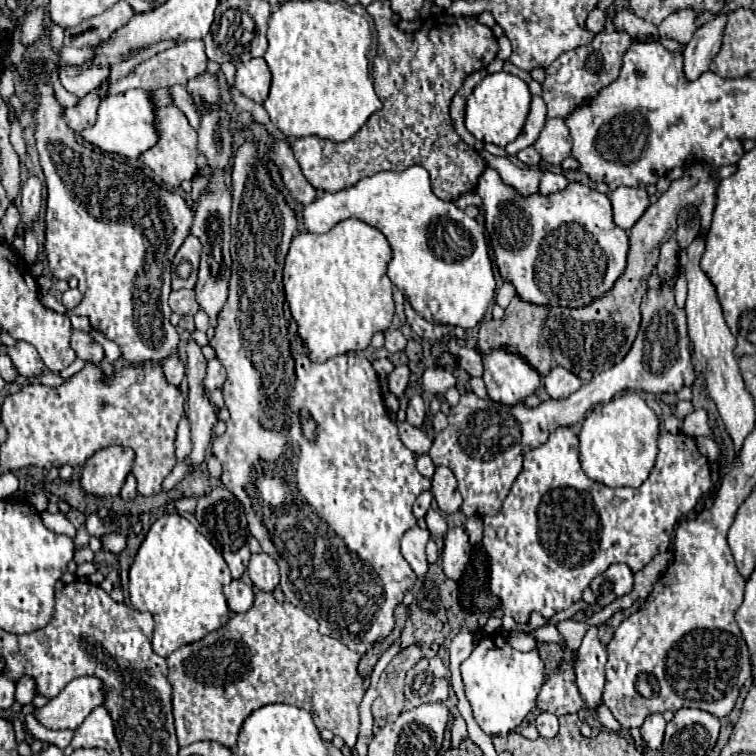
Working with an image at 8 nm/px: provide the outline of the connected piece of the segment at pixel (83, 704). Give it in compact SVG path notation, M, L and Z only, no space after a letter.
M93 676L75 678L59 696L51 698L43 708L37 708L35 718L51 730L75 730L85 716L103 704L103 684Z

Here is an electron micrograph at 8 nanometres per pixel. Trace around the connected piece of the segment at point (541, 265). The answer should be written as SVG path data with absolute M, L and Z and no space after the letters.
M491 168L481 174L475 192L483 200L485 230L489 234L499 274L503 280L515 286L521 300L529 304L581 308L605 296L605 292L609 292L609 288L613 288L617 278L623 274L627 264L629 238L627 232L617 228L617 224L613 222L611 202L607 194L573 182L565 190L549 196L543 196L539 192L533 196L521 196L515 188L503 184L501 176Z

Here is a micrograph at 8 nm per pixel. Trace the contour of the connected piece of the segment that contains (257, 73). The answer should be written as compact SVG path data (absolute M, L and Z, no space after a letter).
M251 58L237 68L235 86L253 102L263 104L263 100L269 94L269 84L271 84L271 70L265 58Z

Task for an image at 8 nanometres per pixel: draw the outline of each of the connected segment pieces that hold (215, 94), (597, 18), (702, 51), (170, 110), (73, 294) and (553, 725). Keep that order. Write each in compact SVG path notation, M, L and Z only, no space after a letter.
M205 72L203 76L197 76L193 80L189 80L187 88L189 88L189 94L191 94L193 102L197 102L199 98L203 98L207 102L213 102L213 104L221 100L221 94L219 94L219 88L217 88L217 80L209 72Z
M595 8L595 10L589 14L589 18L587 18L587 28L589 28L591 32L601 32L601 30L605 30L605 24L607 24L607 14L605 14L603 8Z
M721 12L713 20L705 22L697 28L693 38L689 40L683 56L685 56L685 76L687 80L699 78L709 70L711 60L717 56L723 44L723 28L727 24L729 14Z
M155 90L153 92L155 104L157 104L157 128L159 128L159 142L147 150L141 160L143 164L147 164L163 182L167 182L169 186L177 188L183 180L191 180L197 174L197 132L191 128L191 124L187 122L185 114L173 104L173 98L167 90Z
M69 288L69 290L63 294L61 302L63 302L67 308L75 308L75 306L81 302L81 298L83 298L83 294L81 294L79 288Z
M541 712L541 714L537 716L535 724L537 724L537 730L539 730L539 734L541 734L543 738L553 738L553 736L557 736L557 732L559 732L557 716L553 716L551 712Z

